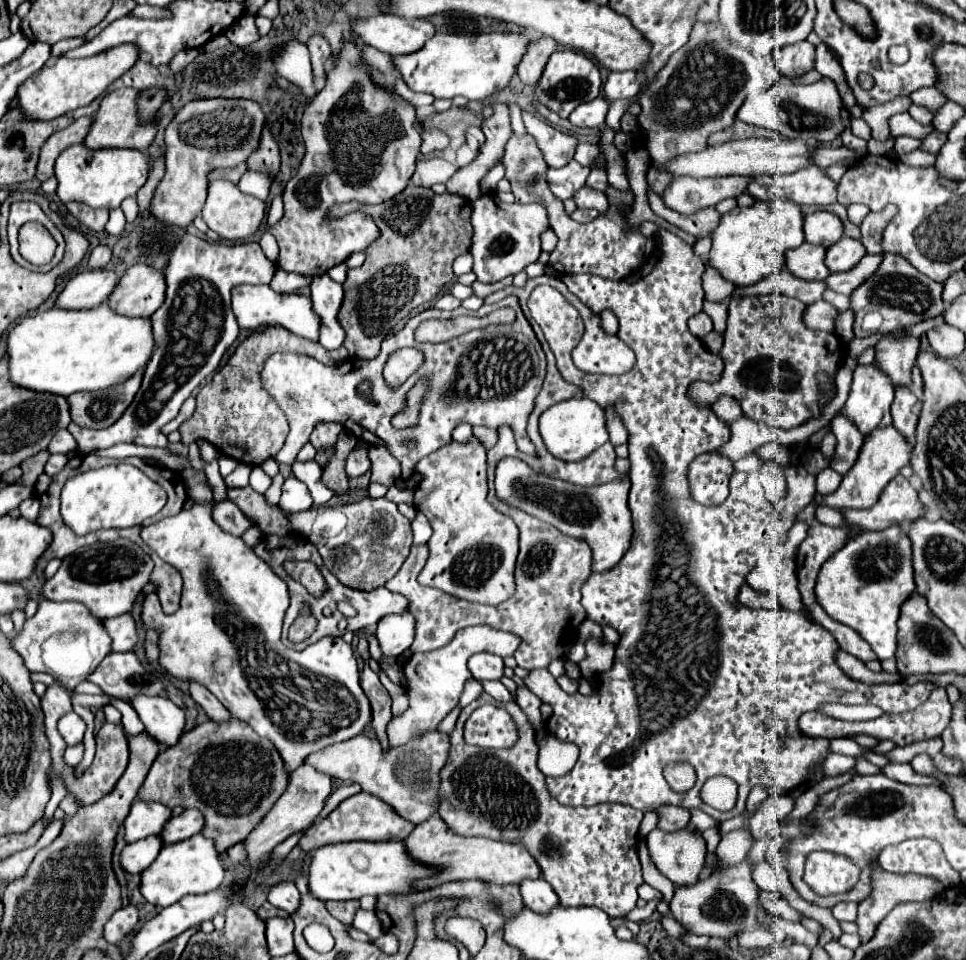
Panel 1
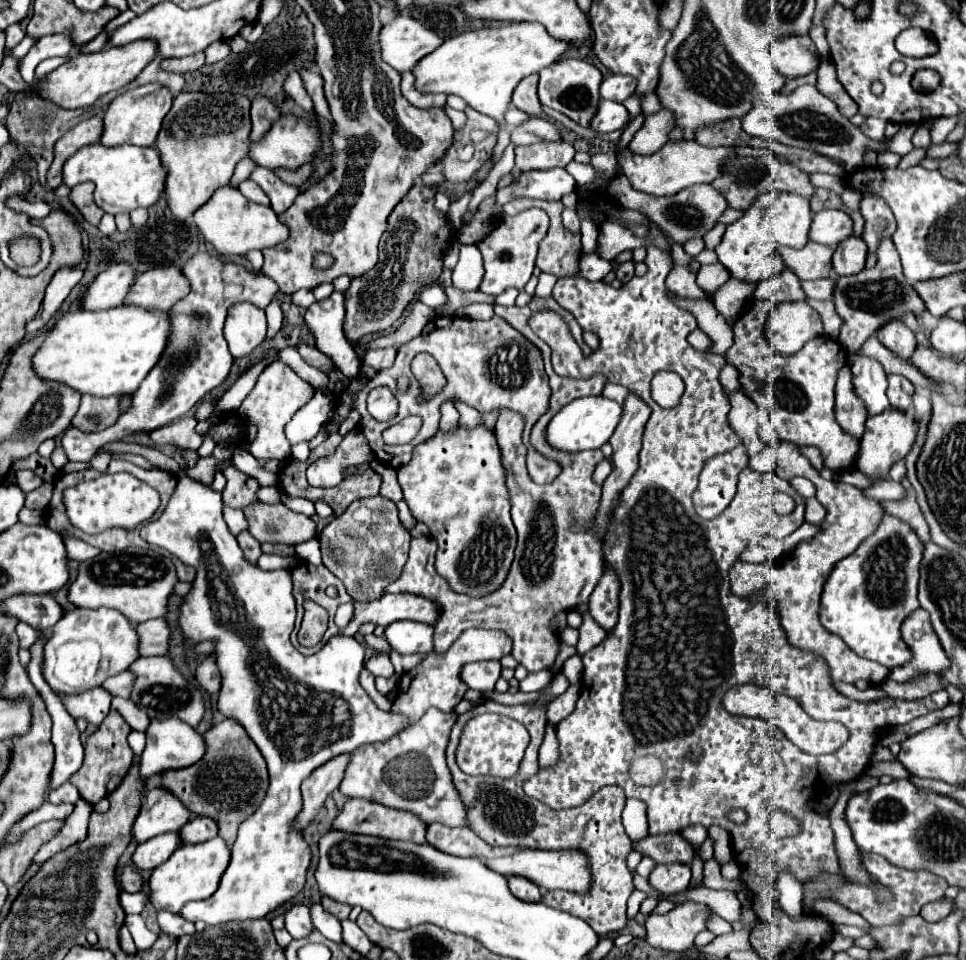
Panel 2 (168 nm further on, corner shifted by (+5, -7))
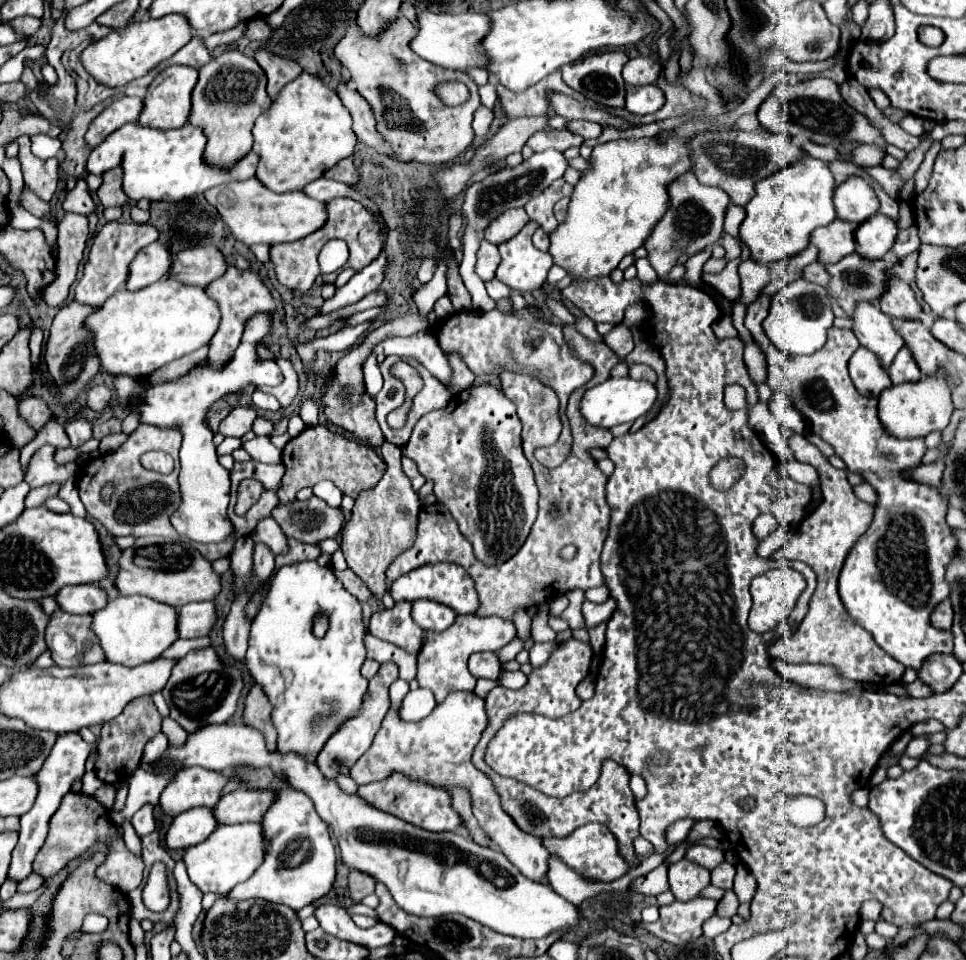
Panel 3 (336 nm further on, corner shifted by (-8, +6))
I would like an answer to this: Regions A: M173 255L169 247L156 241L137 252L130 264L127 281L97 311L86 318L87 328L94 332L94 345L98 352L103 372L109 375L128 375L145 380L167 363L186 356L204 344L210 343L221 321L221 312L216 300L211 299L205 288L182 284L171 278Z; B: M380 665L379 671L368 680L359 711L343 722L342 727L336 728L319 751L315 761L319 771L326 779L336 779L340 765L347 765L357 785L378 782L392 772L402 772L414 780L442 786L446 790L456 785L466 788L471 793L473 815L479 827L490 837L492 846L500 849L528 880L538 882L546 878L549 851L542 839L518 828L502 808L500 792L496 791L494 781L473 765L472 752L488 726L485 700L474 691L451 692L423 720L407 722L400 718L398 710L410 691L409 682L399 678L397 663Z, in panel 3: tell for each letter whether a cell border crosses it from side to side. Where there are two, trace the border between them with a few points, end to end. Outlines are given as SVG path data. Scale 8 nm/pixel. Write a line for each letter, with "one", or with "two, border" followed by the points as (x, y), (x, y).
A: two, border (168, 276), (164, 276), (136, 290), (124, 287)
B: two, border (398, 677), (389, 687), (390, 706), (378, 730), (368, 748), (350, 766), (350, 769)

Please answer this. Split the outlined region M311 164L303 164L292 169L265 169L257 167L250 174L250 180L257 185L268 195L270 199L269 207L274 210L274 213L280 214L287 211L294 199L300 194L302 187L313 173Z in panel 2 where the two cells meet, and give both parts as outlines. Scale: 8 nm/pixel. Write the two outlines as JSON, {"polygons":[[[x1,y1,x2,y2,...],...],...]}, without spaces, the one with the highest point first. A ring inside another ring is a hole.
{"polygons":[[[303,164,300,167,297,167,296,170,292,169,274,169,273,173,277,175,280,180,284,181,287,184,290,184,294,187,302,188,304,187,306,181,311,177,313,173,313,167,311,164]],[[264,167,254,169,249,179,260,185,270,199,269,207,277,214,287,211,302,190,280,180,273,171]]]}

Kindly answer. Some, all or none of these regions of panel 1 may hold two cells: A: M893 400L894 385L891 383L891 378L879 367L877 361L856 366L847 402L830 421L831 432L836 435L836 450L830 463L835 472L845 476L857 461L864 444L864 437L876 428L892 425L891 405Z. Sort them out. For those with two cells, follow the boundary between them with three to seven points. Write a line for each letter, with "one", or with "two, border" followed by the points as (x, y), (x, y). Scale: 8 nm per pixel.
A: two, border (840, 410), (853, 420), (864, 436)

